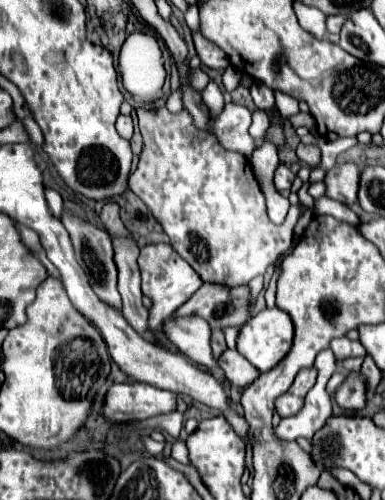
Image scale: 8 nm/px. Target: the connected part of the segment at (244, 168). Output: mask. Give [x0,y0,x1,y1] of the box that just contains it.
[129,107,295,289]

